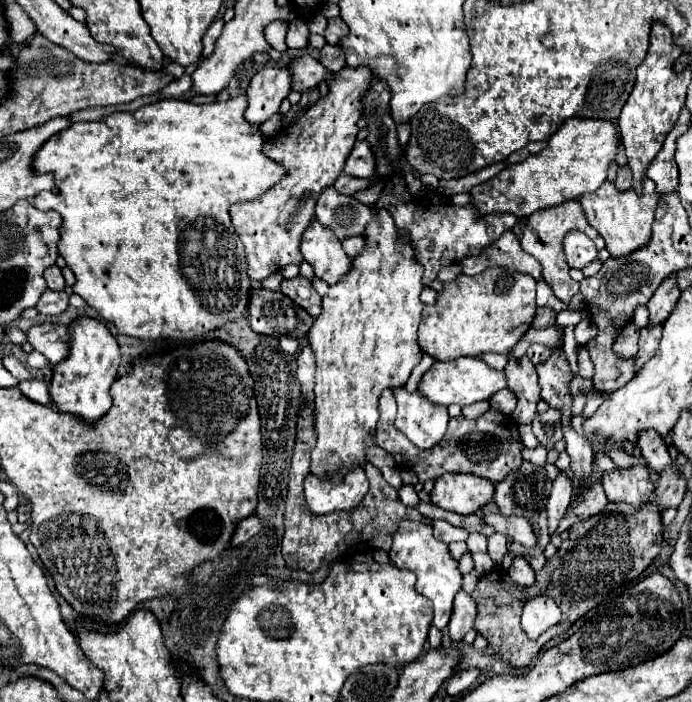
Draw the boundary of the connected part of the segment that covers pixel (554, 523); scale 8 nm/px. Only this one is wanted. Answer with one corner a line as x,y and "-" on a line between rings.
560,472
560,476
552,482
552,492
546,502
546,514
548,514
548,532
550,536
556,532
560,520
564,518
568,506
572,500
572,480

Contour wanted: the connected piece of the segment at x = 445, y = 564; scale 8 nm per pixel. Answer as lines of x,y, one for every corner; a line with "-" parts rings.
402,522
400,530
394,536
394,544
390,548
390,560
394,566
404,568
404,570
412,570
416,574
416,592
430,598
434,604
434,620
432,624
438,630
444,630
450,622
452,616
452,602
456,592
460,590
460,580
462,574
458,570
458,562
450,556
448,546
440,540
436,540
432,536
432,526
430,524
422,524
422,522

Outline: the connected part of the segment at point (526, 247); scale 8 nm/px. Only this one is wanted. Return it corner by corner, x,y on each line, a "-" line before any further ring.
572,200
572,202
566,202
566,204
560,204
560,206
552,206
552,208
544,208
544,210
538,210
536,214
532,214
528,220
524,220
524,232
522,232
522,238
520,238
520,246
524,252
528,252
530,256
534,256
542,266
542,278
544,282
552,288
552,292
562,300
562,302
570,302
570,298
578,292
578,282
570,278
570,266
566,264
566,256
564,256
564,236
572,230
580,230
584,234
590,236
590,240
596,244
598,250
604,248
604,240
602,236
588,224
586,220
586,214
580,206
578,200

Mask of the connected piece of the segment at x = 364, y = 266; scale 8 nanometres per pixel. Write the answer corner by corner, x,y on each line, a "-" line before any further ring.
374,210
374,216
372,216
372,224
366,226
366,246
364,250
352,260
352,270
348,272
348,276
338,282
336,286
330,286
328,294
322,298
322,312
320,316
316,318
312,330
308,332
308,342
310,342
310,348
314,350
314,356
316,356
316,386
314,386
314,394
316,394
316,432
318,432
318,440
316,440
316,448
312,450
312,462
310,462
310,472
318,478
326,478
328,482
332,484
340,484
344,480
342,476
342,466
346,468
364,468
368,462
366,462
366,450
368,446
374,444
374,436
376,436
376,424
378,424
378,398
382,394
382,390
386,388
402,388
406,384
406,380
410,378
410,372
414,370
414,366
420,362
422,358
422,350
418,346
418,340
416,340
416,330
418,330
418,322
420,322
420,312
424,308
424,304
420,302
420,292
422,292
422,266
418,262
414,262
414,250
408,242
408,236
398,230
394,226
394,220
392,216
386,212
386,210
380,210
376,212

